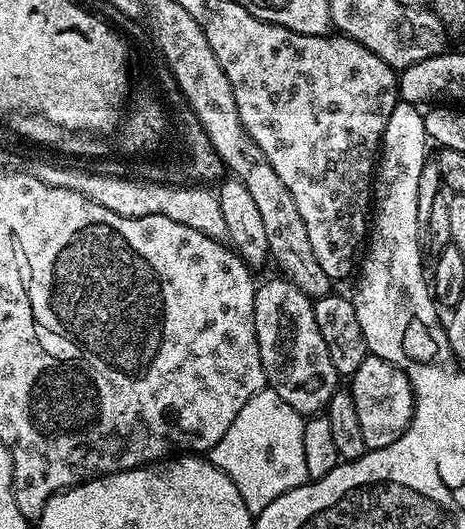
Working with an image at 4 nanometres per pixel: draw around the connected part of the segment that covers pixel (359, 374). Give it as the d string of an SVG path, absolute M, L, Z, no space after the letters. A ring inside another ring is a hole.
M369 354L362 364L358 364L350 382L354 408L358 410L358 421L368 449L377 450L394 444L394 440L406 432L416 403L408 377L394 364L382 360L377 354Z

